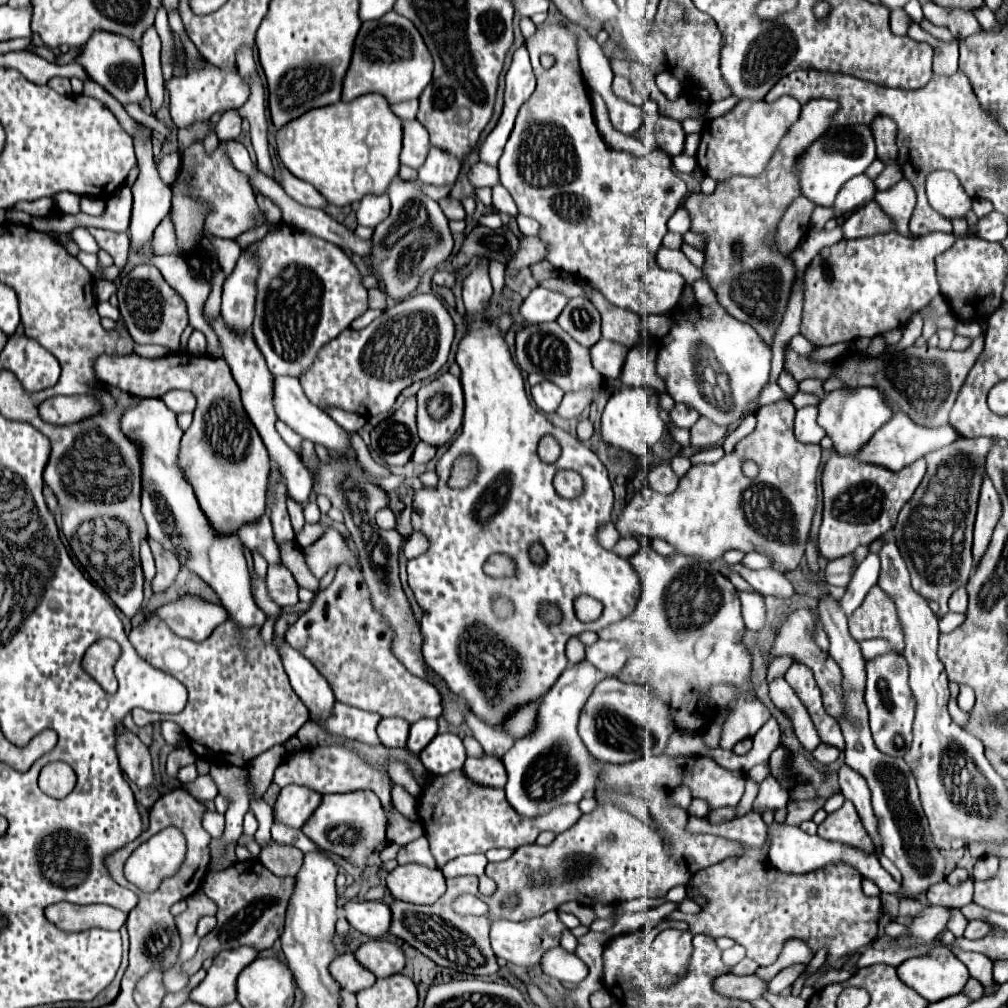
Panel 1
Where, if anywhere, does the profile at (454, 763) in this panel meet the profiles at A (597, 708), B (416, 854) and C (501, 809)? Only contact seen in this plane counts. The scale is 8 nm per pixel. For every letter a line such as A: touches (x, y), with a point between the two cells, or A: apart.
A: apart
B: apart
C: touches (446, 774)

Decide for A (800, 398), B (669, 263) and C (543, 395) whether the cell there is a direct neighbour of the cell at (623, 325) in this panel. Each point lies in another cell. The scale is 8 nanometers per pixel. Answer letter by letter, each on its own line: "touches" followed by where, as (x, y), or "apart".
A: apart
B: apart
C: apart

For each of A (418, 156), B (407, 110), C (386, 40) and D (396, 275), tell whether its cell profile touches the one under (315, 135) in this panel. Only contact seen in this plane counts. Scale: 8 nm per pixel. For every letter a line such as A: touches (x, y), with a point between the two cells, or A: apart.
A: touches (401, 142)
B: touches (395, 114)
C: touches (368, 93)
D: touches (390, 183)

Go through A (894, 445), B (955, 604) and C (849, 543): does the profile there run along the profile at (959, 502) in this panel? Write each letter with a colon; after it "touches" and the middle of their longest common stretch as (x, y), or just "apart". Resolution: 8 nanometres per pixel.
A: touches (941, 446)
B: touches (954, 591)
C: touches (912, 495)

